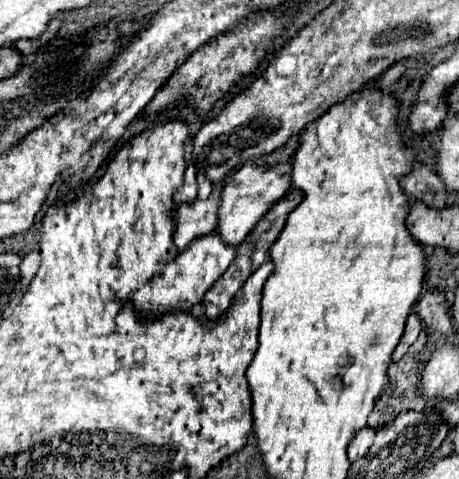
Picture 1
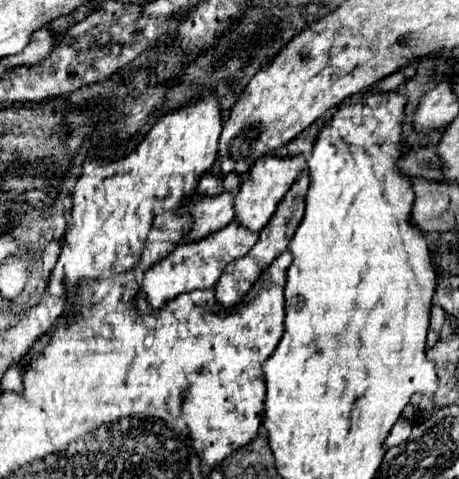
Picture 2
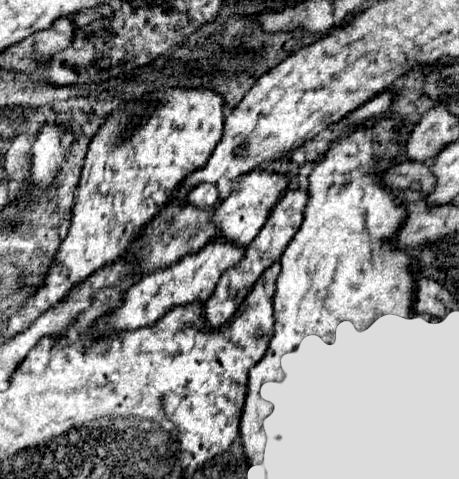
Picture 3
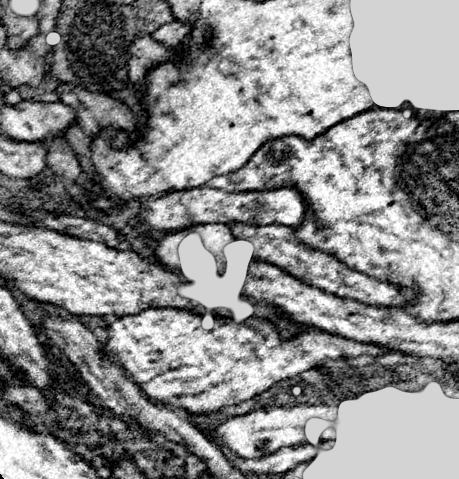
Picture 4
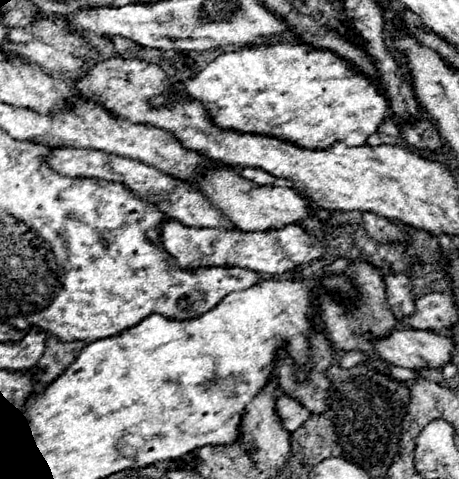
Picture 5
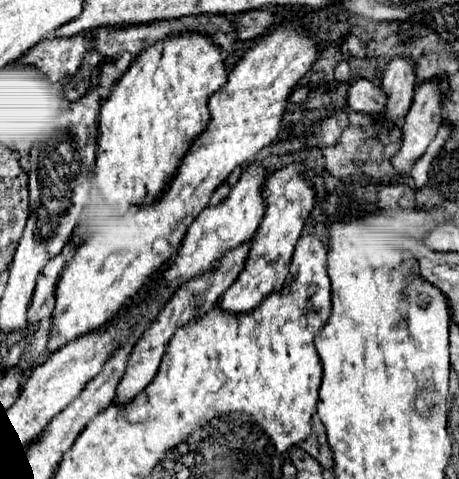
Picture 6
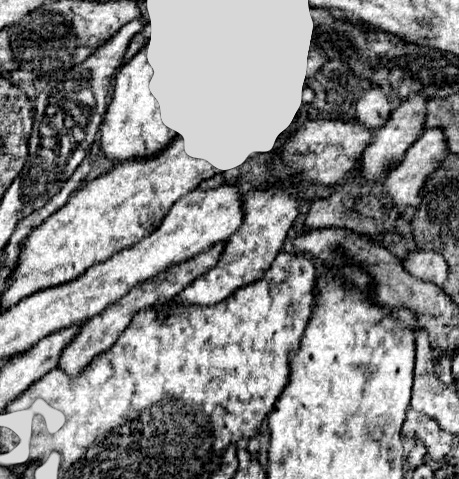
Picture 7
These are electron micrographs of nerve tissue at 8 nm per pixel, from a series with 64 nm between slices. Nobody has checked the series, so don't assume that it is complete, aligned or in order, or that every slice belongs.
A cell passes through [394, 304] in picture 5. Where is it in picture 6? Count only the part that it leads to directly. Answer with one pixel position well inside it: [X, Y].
[364, 97]

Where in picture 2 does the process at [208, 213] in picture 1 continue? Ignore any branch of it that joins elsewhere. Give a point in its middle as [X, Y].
[210, 214]

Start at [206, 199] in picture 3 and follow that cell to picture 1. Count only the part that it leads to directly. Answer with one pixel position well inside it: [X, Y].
[189, 191]

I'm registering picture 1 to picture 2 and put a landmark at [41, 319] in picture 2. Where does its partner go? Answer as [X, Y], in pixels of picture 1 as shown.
[14, 329]

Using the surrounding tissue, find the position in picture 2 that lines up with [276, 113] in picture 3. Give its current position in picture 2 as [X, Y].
[273, 102]

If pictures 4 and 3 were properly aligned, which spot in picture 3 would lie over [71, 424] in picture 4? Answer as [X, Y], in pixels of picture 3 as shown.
[178, 12]

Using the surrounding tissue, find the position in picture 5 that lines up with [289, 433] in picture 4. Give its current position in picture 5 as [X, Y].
[189, 16]

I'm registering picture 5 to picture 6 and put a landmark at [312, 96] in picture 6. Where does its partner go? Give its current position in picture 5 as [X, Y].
[380, 228]

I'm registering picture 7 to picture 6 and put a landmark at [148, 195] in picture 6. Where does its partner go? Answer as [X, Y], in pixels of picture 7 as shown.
[146, 166]

